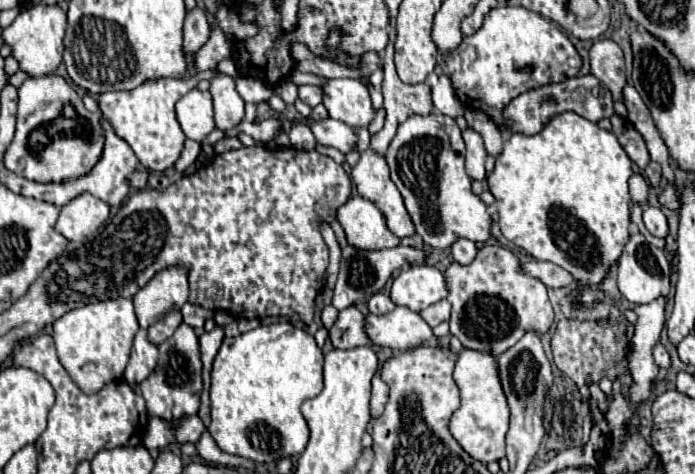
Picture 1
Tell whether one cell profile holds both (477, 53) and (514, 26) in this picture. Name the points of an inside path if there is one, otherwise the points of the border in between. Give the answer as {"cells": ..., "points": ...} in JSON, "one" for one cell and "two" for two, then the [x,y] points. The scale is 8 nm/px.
{"cells":"one","points":[[497,45]]}

